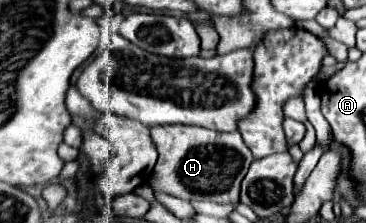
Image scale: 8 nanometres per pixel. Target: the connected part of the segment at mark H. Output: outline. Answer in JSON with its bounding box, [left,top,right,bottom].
[150,125,254,203]

